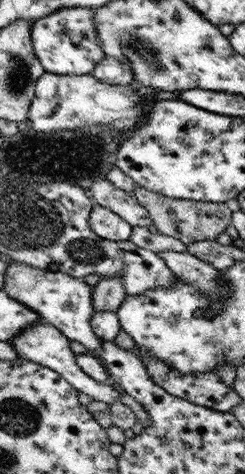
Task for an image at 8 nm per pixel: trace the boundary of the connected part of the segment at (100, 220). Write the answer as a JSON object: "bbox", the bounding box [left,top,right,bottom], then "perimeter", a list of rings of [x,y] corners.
{"bbox":[87,203,132,242],"perimeter":[[[92,203],[87,224],[99,238],[110,240],[111,242],[121,242],[129,240],[132,228],[124,222],[117,214],[108,210],[105,206]]]}

